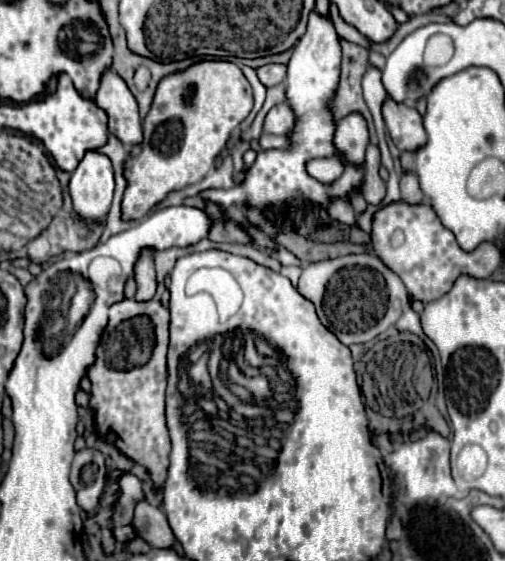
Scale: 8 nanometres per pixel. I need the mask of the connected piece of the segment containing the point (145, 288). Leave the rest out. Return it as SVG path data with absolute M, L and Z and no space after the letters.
M143 250L137 266L135 266L135 280L137 280L137 294L135 300L147 302L155 298L155 266L153 266L153 252Z

